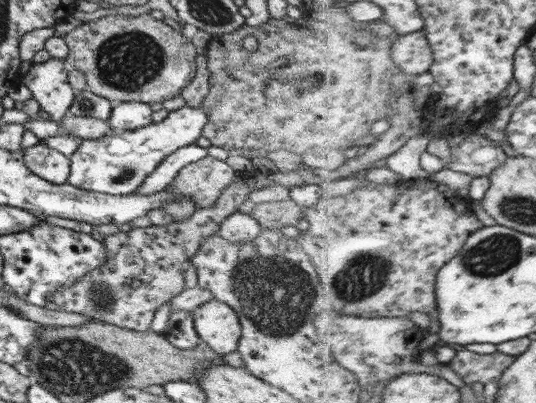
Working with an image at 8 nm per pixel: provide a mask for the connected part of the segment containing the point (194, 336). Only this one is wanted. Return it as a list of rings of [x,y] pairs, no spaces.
[[[185,310],[170,313],[169,323],[163,336],[174,347],[180,349],[194,349],[202,342],[194,328],[192,313]]]

